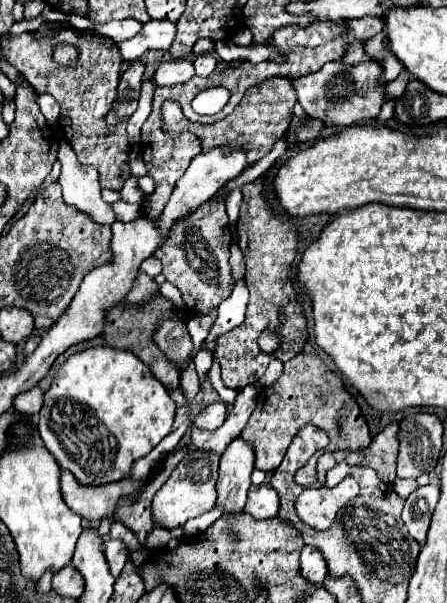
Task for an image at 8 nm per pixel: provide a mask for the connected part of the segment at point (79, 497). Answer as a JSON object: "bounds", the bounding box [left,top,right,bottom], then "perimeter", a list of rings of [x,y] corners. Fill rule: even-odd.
{"bounds":[60,467,144,523],"perimeter":[[[60,467],[60,471],[62,471],[60,479],[62,497],[66,505],[88,523],[98,523],[102,517],[112,515],[118,499],[122,495],[136,495],[136,491],[144,483],[126,477],[106,485],[82,485],[68,469]]]}

